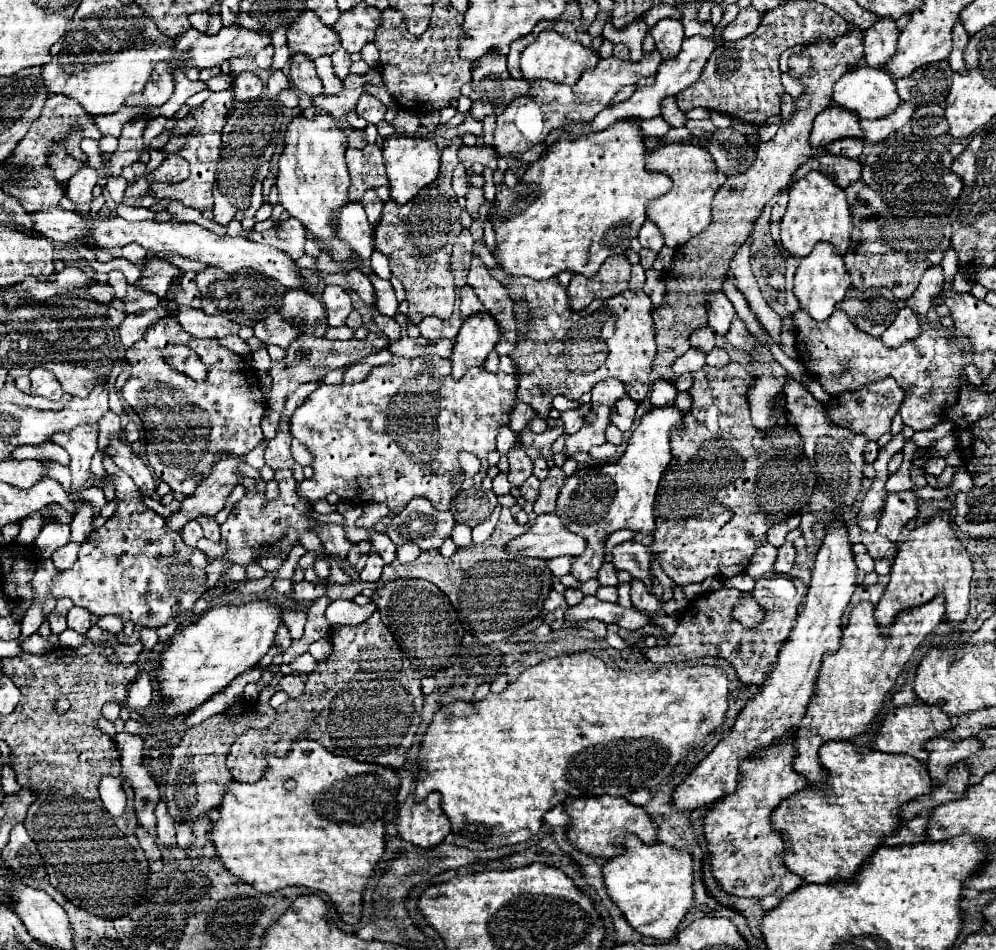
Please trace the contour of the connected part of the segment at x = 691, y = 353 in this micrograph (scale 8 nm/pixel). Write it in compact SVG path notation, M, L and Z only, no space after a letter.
M689 348L681 358L675 360L671 382L675 382L685 372L695 372L697 368L703 368L703 364L705 364L705 354L697 348Z

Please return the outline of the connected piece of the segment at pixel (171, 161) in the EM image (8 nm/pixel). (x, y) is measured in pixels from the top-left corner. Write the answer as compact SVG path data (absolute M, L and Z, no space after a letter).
M169 154L163 160L163 164L147 176L147 180L149 180L149 184L155 184L155 182L167 182L167 184L171 184L171 182L181 182L187 176L189 176L189 164L187 164L187 160L181 158L179 154Z

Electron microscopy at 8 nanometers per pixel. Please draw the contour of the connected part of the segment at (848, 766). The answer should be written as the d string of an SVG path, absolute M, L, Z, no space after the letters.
M831 742L821 746L819 760L825 764L829 774L829 782L825 790L805 788L803 792L793 794L783 800L781 806L773 814L773 826L785 840L785 866L803 876L807 882L827 884L831 880L853 880L859 868L867 862L869 856L883 844L887 836L893 836L903 826L899 818L899 810L905 802L929 794L933 790L931 776L923 762L913 760L913 756L901 754L885 754L873 748L855 746L851 742Z

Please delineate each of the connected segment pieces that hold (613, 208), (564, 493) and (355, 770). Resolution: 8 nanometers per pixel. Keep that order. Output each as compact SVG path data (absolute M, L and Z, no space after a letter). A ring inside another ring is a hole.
M635 118L617 120L597 134L559 140L549 154L527 168L525 176L513 190L503 184L497 188L495 206L489 212L489 220L497 236L497 262L511 276L529 276L535 280L547 280L563 270L593 276L609 256L629 250L631 240L637 238L643 222L647 220L647 204L671 188L671 178L667 174L647 170L645 158L647 148L641 126Z
M677 406L651 408L633 430L625 454L609 464L587 466L573 476L567 478L565 486L557 498L555 514L563 520L563 524L575 534L587 540L587 550L573 560L571 574L587 582L597 576L597 570L603 562L603 538L615 530L629 528L633 532L653 534L655 518L653 518L653 500L659 486L659 478L667 464L671 462L671 430L681 426L685 418L683 410Z
M299 740L291 746L287 758L269 758L269 770L259 782L235 782L229 786L219 806L221 816L213 820L211 840L225 868L251 884L257 892L275 892L287 886L321 890L335 902L343 922L359 924L365 886L385 854L385 826L389 814L397 812L397 794L397 770L335 756L315 740ZM329 794L333 794L335 800L333 808L325 802Z

